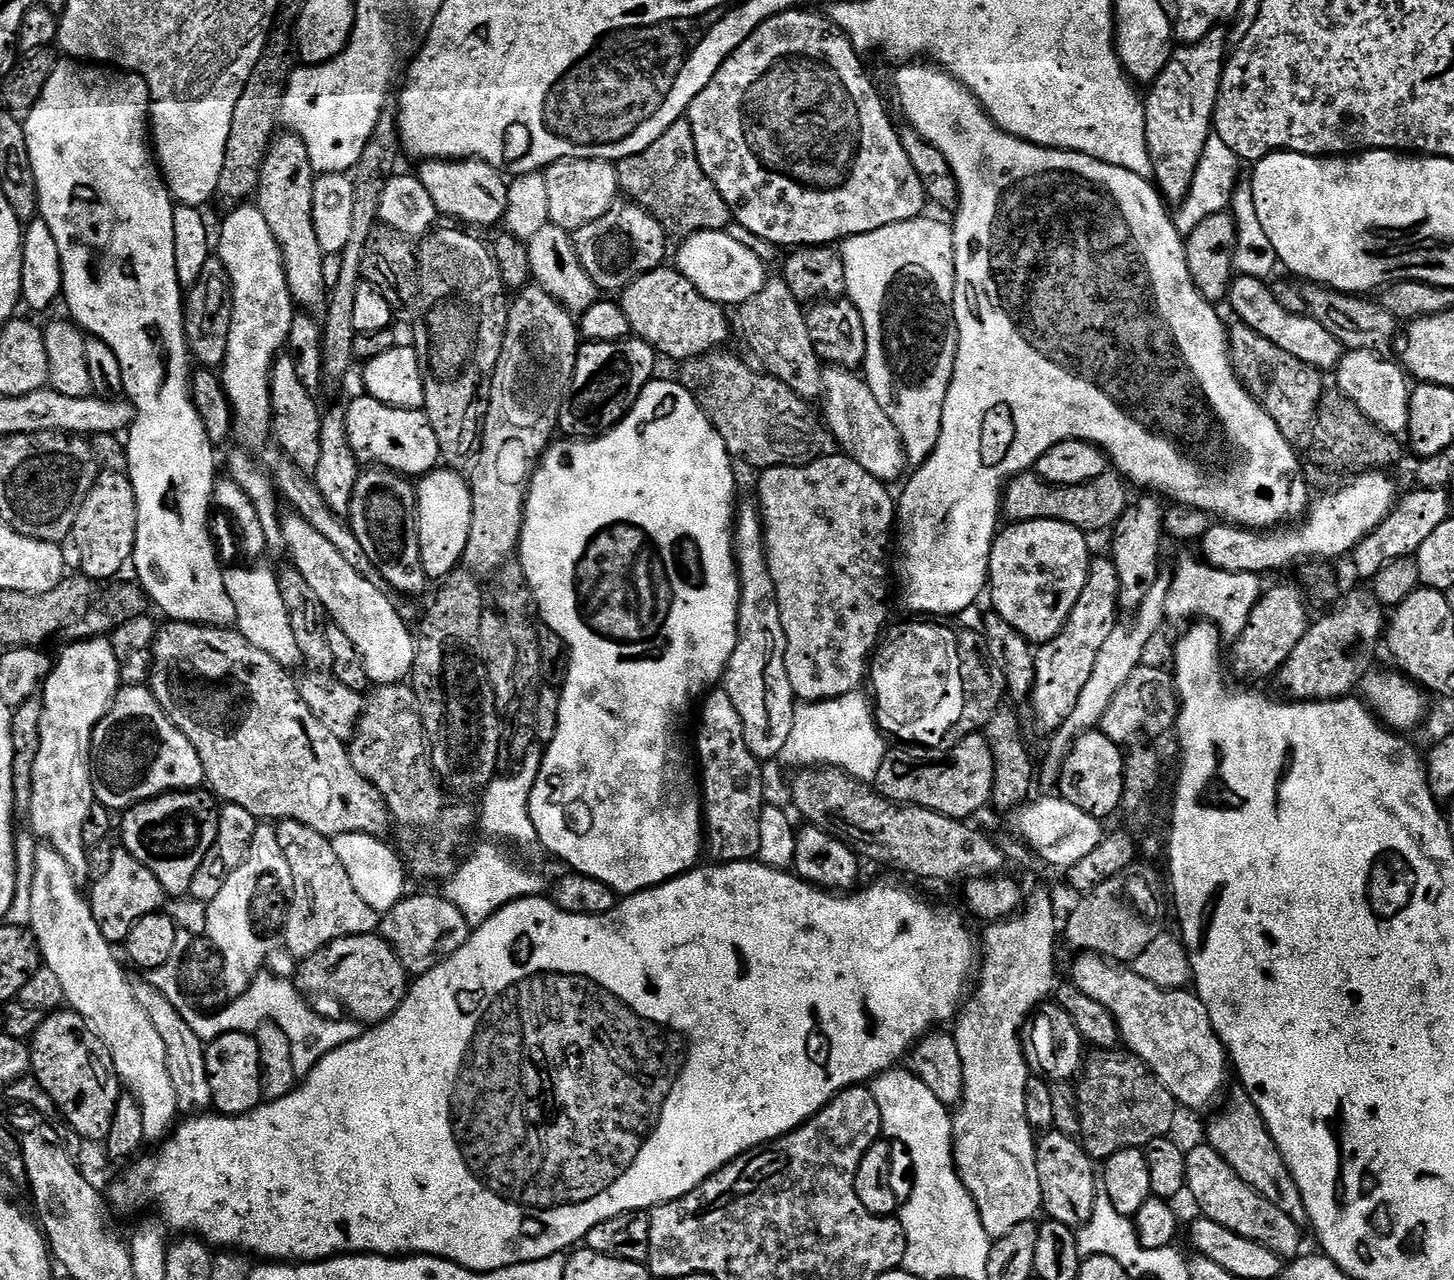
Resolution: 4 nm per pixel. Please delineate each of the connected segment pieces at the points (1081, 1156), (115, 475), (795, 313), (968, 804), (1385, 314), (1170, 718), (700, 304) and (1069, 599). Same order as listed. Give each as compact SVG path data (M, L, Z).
M1048 1130L1039 1137L1036 1161L1044 1183L1044 1208L1049 1212L1047 1215L1063 1224L1087 1225L1102 1196L1102 1188L1098 1183L1098 1164L1088 1155L1087 1147L1069 1133Z
M103 471L83 504L79 527L84 528L88 561L82 568L83 575L94 582L116 577L131 558L138 540L138 526L142 524L138 488L120 472Z
M784 278L769 279L760 293L743 305L742 312L744 332L748 335L749 346L756 351L757 358L761 360L759 363L775 376L781 385L791 388L805 401L816 402L819 396L821 399L826 392L826 368L820 365L821 353L812 338L808 312L791 284Z
M973 734L943 748L896 746L882 762L875 783L885 796L900 804L917 804L942 812L955 820L968 820L992 804L996 782L996 758L987 735Z
M1309 283L1306 288L1308 307L1311 315L1322 321L1328 329L1339 337L1345 349L1361 348L1367 352L1388 354L1392 343L1396 340L1396 331L1401 331L1401 321L1380 304L1379 299L1369 298L1364 294L1339 292L1333 288L1325 288L1319 284Z
M1145 662L1134 670L1134 674L1130 674L1130 678L1126 678L1126 686L1118 690L1114 702L1102 716L1099 731L1121 746L1131 745L1141 738L1152 738L1148 736L1160 736L1163 732L1171 733L1176 726L1176 717L1180 714L1180 703L1173 673Z
M661 266L645 276L633 280L623 289L622 303L628 316L631 318L633 331L639 339L647 340L657 353L669 356L672 360L695 361L705 356L707 352L715 352L728 340L728 316L725 305L716 304L715 301L703 296L697 290L694 282L675 267Z
M1026 520L1013 523L999 533L992 554L990 592L995 615L1001 616L1031 642L1052 640L1068 623L1078 598L1088 581L1094 553L1088 549L1089 537L1080 528L1061 520Z

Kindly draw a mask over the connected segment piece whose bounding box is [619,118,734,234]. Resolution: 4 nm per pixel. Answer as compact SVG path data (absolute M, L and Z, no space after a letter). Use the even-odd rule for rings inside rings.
M681 118L674 122L674 126L670 126L670 130L662 134L662 138L658 138L658 142L646 146L646 150L642 150L637 156L628 157L619 165L619 169L623 191L632 195L629 197L635 198L641 205L651 206L653 209L661 208L678 227L685 228L685 233L724 230L729 227L728 223L734 220L729 201L725 200L723 193L717 191L702 163L697 133L687 119Z

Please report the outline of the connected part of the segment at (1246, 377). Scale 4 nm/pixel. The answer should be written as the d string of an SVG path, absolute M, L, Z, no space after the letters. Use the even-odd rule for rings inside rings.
M1240 322L1237 325L1237 328L1233 327L1230 332L1230 348L1237 375L1243 380L1245 387L1252 395L1262 401L1264 408L1272 415L1287 440L1297 445L1306 443L1308 435L1310 437L1313 435L1314 425L1321 411L1321 401L1326 393L1324 380L1320 377L1323 376L1321 369L1311 368L1309 364L1304 364L1297 356L1290 354L1285 348L1279 348L1255 329L1248 327L1247 324Z

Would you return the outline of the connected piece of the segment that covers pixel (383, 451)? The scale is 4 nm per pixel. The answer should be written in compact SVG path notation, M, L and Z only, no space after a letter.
M365 394L347 405L346 415L348 442L361 461L373 460L373 465L409 478L417 478L416 476L424 475L427 477L439 465L436 463L442 460L440 433L427 411L418 408L395 408L392 404L384 404L374 395Z

